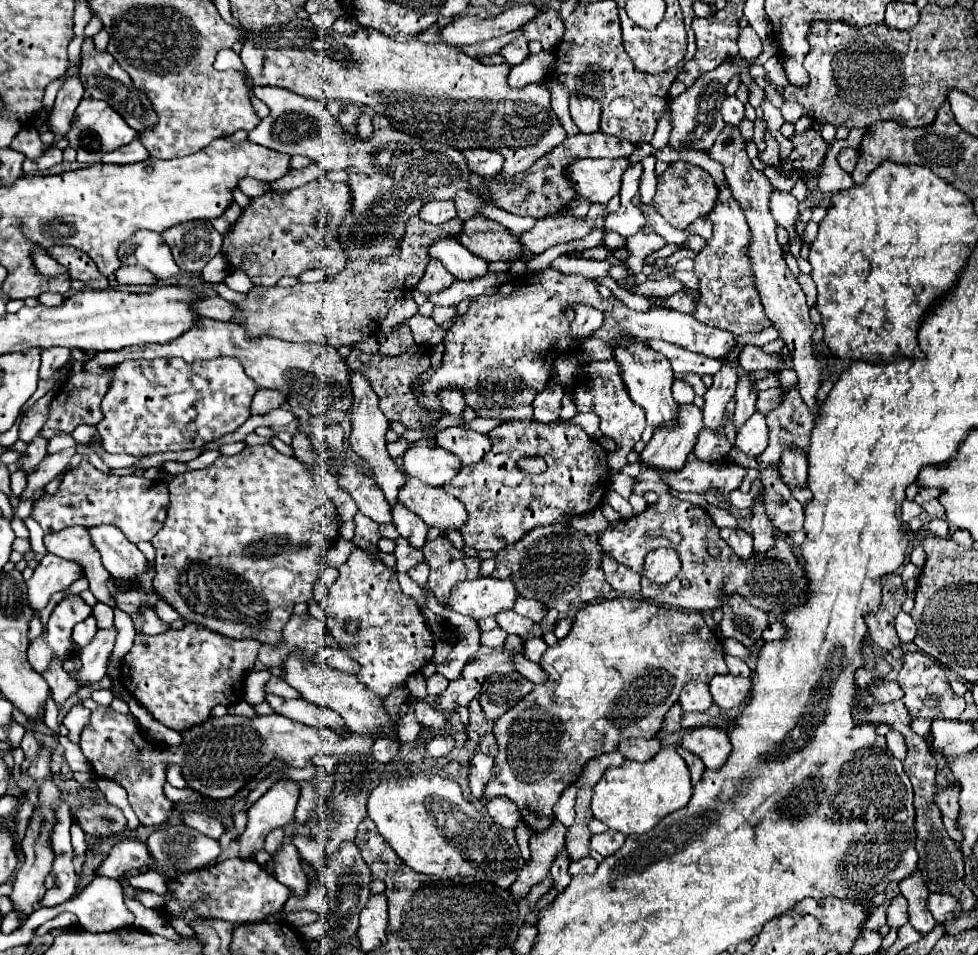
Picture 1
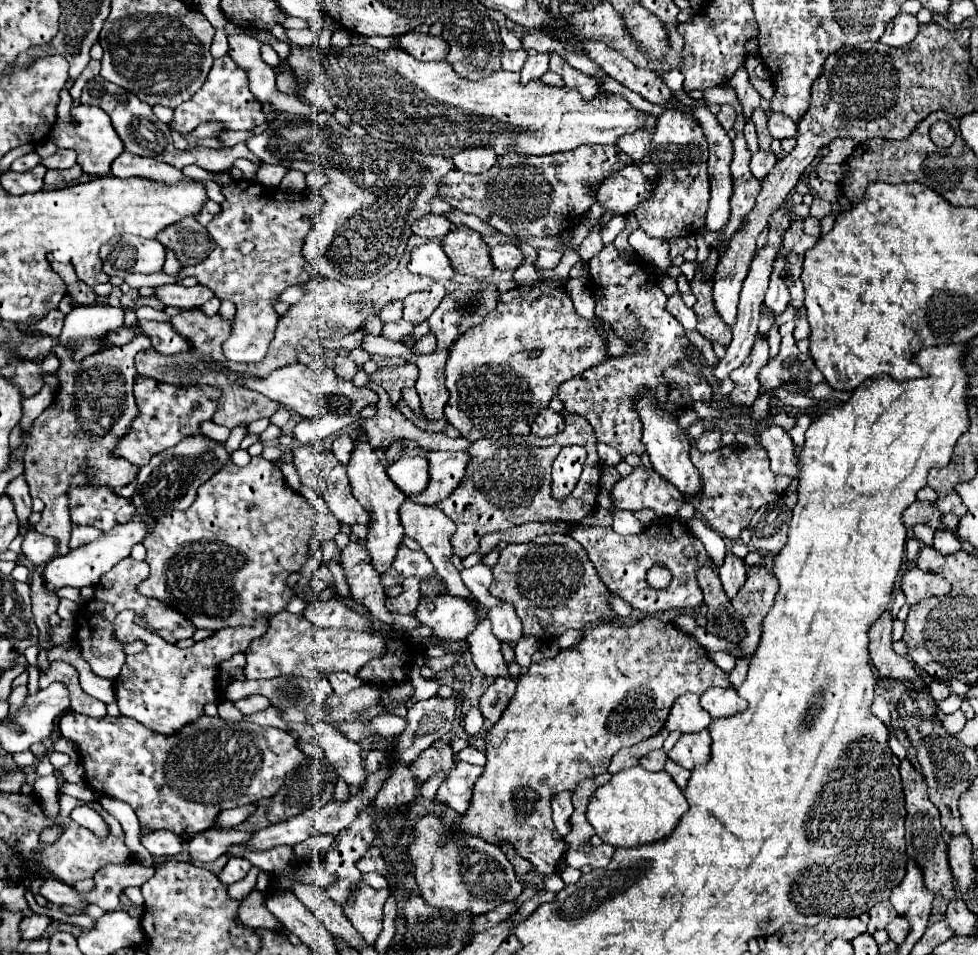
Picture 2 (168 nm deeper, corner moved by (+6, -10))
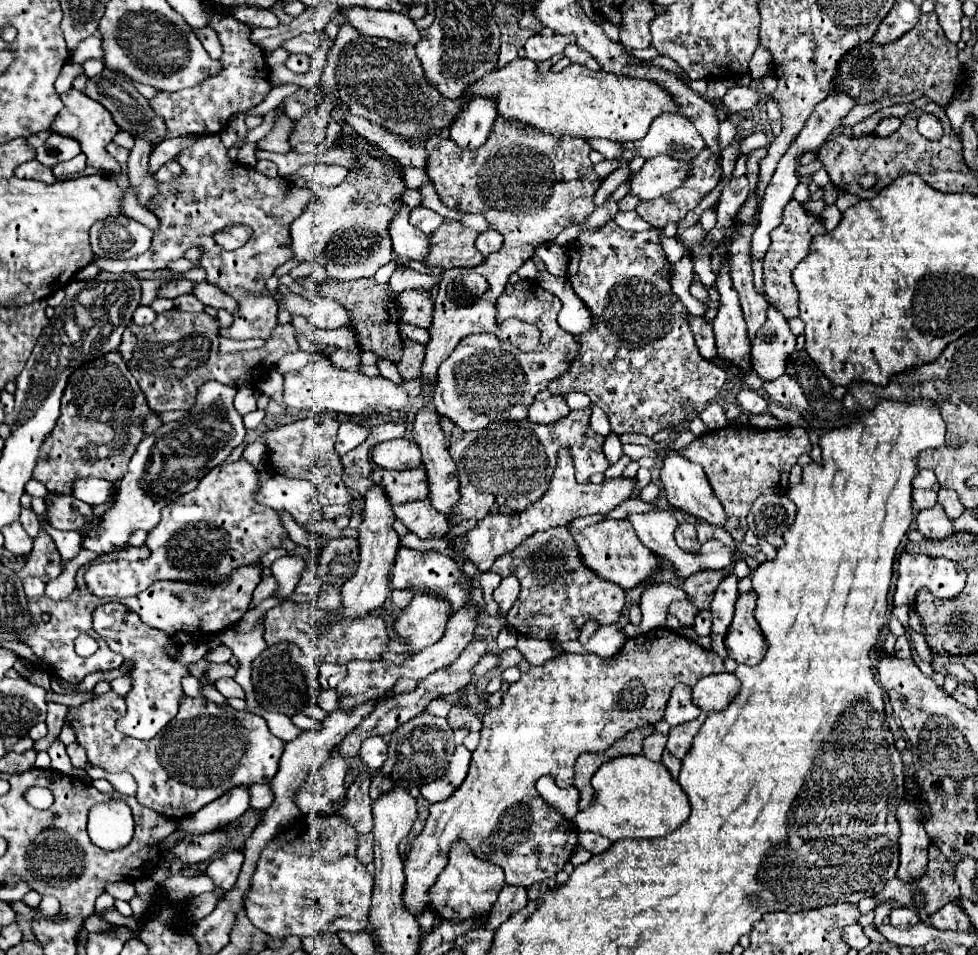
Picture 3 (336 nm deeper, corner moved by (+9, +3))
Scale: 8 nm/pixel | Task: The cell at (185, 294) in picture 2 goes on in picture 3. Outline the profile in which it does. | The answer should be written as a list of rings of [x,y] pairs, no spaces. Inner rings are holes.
[[[193,282],[193,292],[191,292],[197,300],[201,300],[203,304],[209,304],[213,308],[225,308],[227,312],[233,314],[235,310],[235,300],[229,298],[225,292],[221,292],[219,288],[211,286],[209,282]]]

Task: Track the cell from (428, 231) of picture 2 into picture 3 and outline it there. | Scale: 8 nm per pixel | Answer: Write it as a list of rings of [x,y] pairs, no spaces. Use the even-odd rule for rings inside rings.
[[[425,206],[413,208],[413,210],[411,210],[411,218],[409,218],[409,222],[411,222],[413,226],[417,226],[419,230],[423,230],[425,234],[435,232],[435,230],[441,226],[443,220],[445,220],[443,216],[439,216],[435,210],[429,210],[429,208],[425,208]]]

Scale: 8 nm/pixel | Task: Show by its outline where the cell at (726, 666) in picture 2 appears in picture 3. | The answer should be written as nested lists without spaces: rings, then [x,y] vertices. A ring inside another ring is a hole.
[[[727,576],[723,584],[715,590],[713,602],[711,602],[711,612],[713,612],[713,626],[711,626],[711,640],[713,640],[713,650],[721,656],[727,658],[727,648],[725,648],[725,632],[733,620],[733,610],[735,610],[735,600],[737,600],[737,578]]]

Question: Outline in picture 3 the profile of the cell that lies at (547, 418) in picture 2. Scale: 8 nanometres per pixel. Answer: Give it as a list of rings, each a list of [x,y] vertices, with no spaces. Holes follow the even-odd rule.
[[[551,396],[545,402],[535,400],[529,408],[529,420],[535,424],[551,424],[557,422],[559,418],[567,416],[571,410],[567,406],[567,402],[561,396]]]

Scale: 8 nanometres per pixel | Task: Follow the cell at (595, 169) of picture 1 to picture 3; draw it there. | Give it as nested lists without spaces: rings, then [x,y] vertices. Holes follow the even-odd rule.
[[[659,154],[649,158],[639,172],[629,176],[629,194],[637,196],[639,200],[659,198],[677,188],[685,180],[687,172],[687,162]]]

